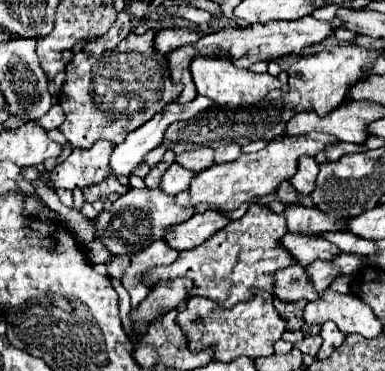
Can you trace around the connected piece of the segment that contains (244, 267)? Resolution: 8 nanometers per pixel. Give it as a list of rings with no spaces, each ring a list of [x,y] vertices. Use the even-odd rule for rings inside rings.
[[[250,205],[246,215],[238,221],[232,221],[226,229],[212,235],[212,239],[204,241],[194,249],[180,251],[180,257],[166,267],[148,269],[142,279],[148,287],[154,287],[158,281],[170,281],[176,277],[192,279],[194,287],[188,297],[200,295],[208,297],[224,309],[234,307],[240,301],[248,301],[254,297],[254,291],[274,293],[272,275],[288,265],[292,265],[292,257],[280,247],[280,237],[286,233],[284,215],[272,213],[266,207]]]

